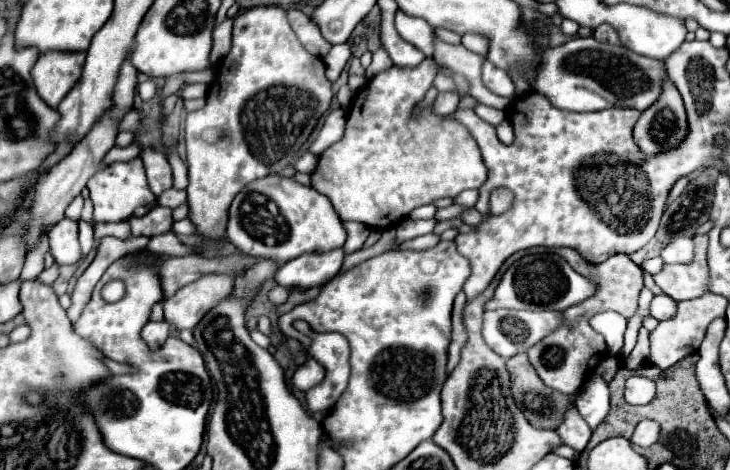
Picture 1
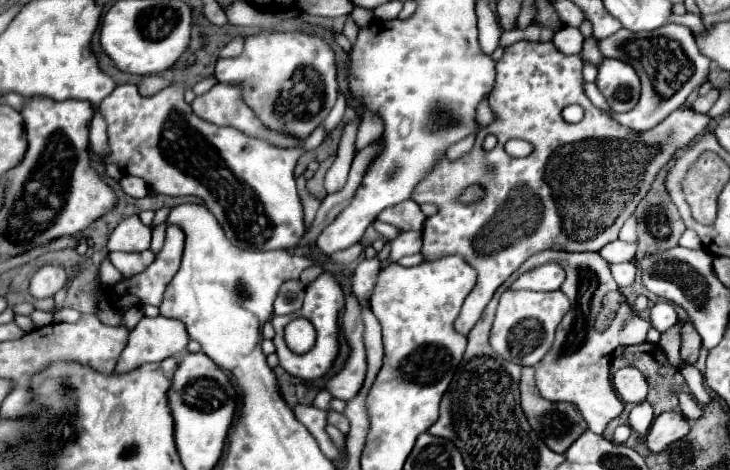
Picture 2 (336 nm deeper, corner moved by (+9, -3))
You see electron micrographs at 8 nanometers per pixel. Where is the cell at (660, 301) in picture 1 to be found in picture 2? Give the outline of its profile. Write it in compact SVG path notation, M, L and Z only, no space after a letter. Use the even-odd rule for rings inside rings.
M666 301L656 303L656 305L650 309L650 323L652 323L652 327L654 327L656 331L660 331L660 333L666 333L668 329L672 329L672 327L678 323L674 305L672 305L672 303L666 303Z

